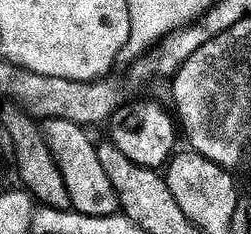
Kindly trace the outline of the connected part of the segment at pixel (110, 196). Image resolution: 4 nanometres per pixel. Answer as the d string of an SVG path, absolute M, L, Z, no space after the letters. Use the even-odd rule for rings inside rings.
M50 119L43 122L42 128L50 155L54 155L54 163L58 163L62 179L66 179L66 191L70 191L72 209L91 217L117 216L120 213L118 191L114 191L106 170L98 160L97 142L88 138L89 130L78 123L70 123L70 119Z

